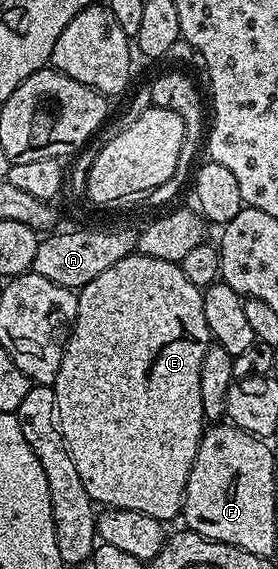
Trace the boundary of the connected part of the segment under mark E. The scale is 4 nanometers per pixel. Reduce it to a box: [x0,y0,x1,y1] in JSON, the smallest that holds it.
[52,252,210,524]

